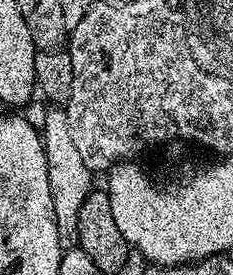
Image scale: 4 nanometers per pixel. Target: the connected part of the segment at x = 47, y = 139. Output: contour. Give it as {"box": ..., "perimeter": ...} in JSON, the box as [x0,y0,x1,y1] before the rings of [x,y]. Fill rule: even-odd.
{"box":[41,109,93,249],"perimeter":[[[51,109],[51,112],[41,122],[43,136],[43,148],[47,158],[49,169],[49,189],[53,193],[53,213],[57,221],[57,233],[64,249],[78,248],[77,237],[77,213],[81,213],[81,201],[93,189],[93,173],[85,165],[81,152],[73,142],[73,136],[69,129],[69,117],[66,110]]]}

